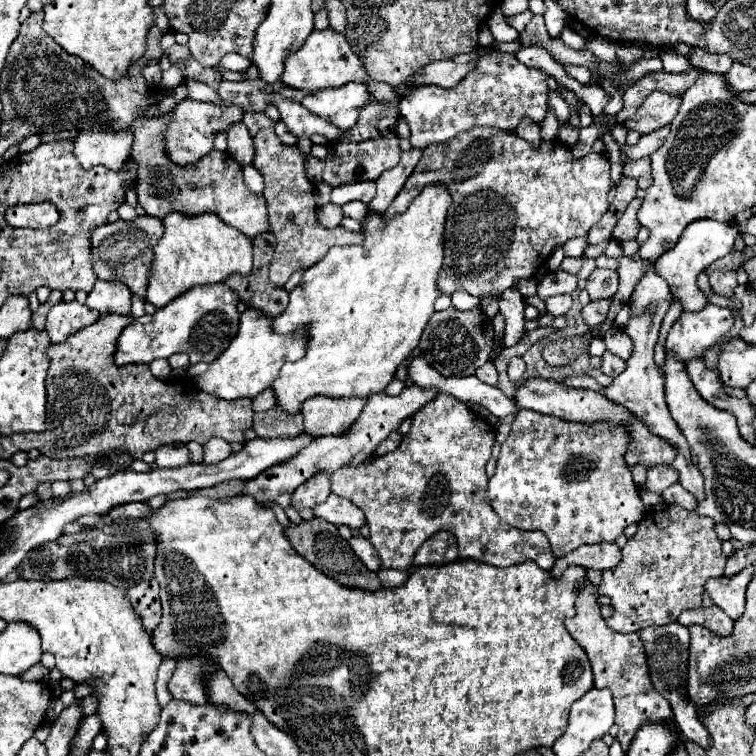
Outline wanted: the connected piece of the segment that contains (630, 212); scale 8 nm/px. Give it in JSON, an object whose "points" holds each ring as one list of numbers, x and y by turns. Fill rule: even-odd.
{"points":[[634,199,634,201,628,205,628,209,624,211,624,215,618,219,618,223,616,223,614,231,612,231,612,237,614,237,616,241,624,243,624,241,628,241,628,239,636,239,638,229,640,229,640,223,638,223,638,219,636,219,636,213,638,213,640,205,642,205,642,201,640,201,640,199]]}

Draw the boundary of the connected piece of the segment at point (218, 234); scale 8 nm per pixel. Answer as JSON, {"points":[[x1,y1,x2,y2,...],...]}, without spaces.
{"points":[[178,211,168,213,162,219,164,235,154,247,154,261,148,271,146,301,156,307,168,305,186,289,196,285,220,283,230,273,250,273,252,267,252,243,238,229,222,223,214,213,182,215]]}

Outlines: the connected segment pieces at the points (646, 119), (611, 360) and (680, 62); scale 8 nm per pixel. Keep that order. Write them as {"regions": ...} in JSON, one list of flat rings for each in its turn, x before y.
{"regions":[[[652,91,646,101,640,105,638,113,632,119,626,119,626,129,634,129,640,135,646,135,654,129,668,125,682,105,682,97,666,91]],[[604,353,604,357,602,357,602,367,600,367,606,375,610,375,610,377,616,377,618,373,622,373,624,369,626,369,626,361,622,361,620,357,616,357,616,355,612,355,612,353]],[[662,47,660,49,660,59,662,59,664,69,668,73,690,73,690,71,696,71,696,67,690,65,690,59,688,57,676,55,670,47]]]}

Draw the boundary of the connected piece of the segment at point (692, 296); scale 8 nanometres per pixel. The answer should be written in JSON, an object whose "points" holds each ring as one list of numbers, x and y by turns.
{"points":[[698,219,698,221,692,221,684,229,684,233,680,235,680,239,678,239,678,243,672,251,668,251,668,253,664,253,656,259,654,271,670,285,672,297,680,299,684,309,696,311,696,309,702,309,706,305,704,293,696,287,696,277,700,275,700,271,704,267,712,265,716,259,724,257,732,249,736,235,738,235,736,225,720,223,720,221,714,221,714,219]]}

